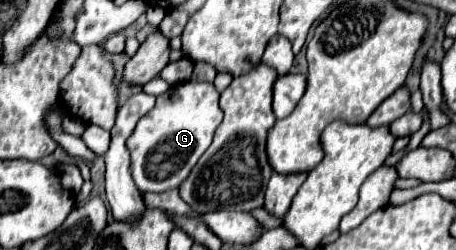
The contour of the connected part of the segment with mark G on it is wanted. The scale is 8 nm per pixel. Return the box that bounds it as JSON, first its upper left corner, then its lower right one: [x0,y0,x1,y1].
[127,82,223,192]

